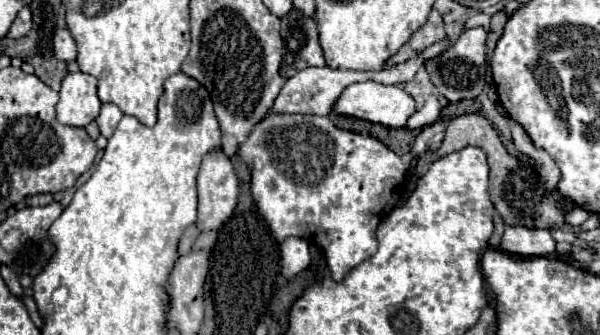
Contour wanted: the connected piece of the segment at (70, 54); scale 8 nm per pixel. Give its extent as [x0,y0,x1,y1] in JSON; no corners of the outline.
[54,28,76,62]

